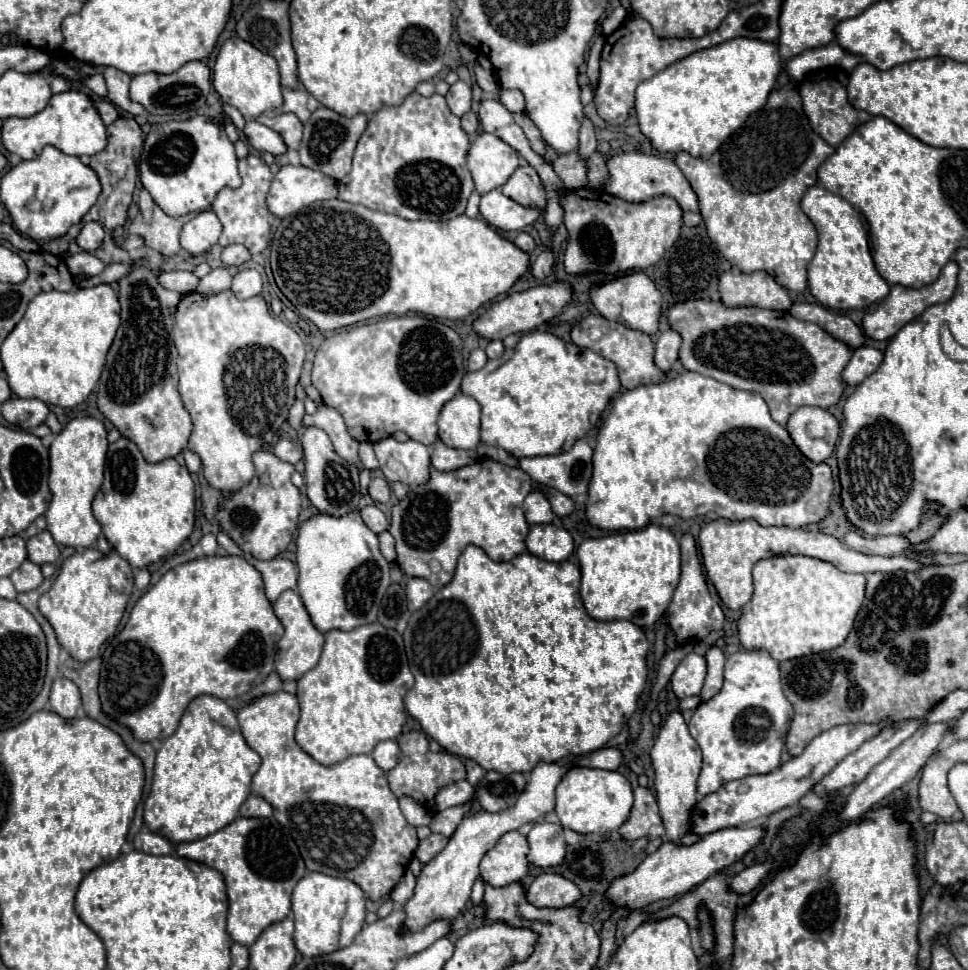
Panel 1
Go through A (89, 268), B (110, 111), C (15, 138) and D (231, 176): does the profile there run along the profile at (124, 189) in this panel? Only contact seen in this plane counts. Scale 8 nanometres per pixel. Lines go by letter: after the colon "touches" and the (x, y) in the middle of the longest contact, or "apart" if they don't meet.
A: apart
B: touches (113, 123)
C: touches (106, 144)
D: touches (138, 158)

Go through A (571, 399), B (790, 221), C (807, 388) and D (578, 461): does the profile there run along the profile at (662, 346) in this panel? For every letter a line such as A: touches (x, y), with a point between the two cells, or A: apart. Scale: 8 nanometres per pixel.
A: apart
B: apart
C: touches (680, 342)
D: apart

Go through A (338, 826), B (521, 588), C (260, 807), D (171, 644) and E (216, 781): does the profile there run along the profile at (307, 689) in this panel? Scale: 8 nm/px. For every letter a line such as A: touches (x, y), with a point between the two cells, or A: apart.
A: touches (306, 751)
B: touches (412, 675)
C: apart
D: apart
E: apart

